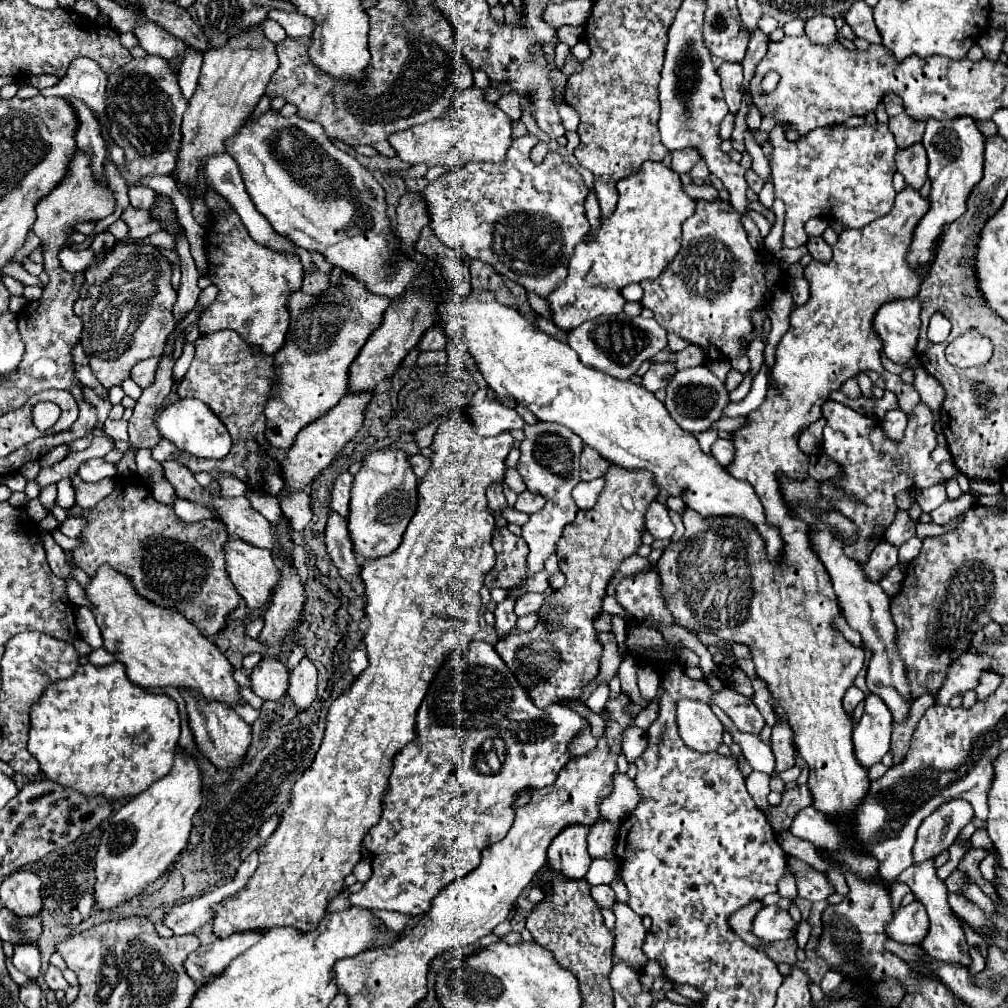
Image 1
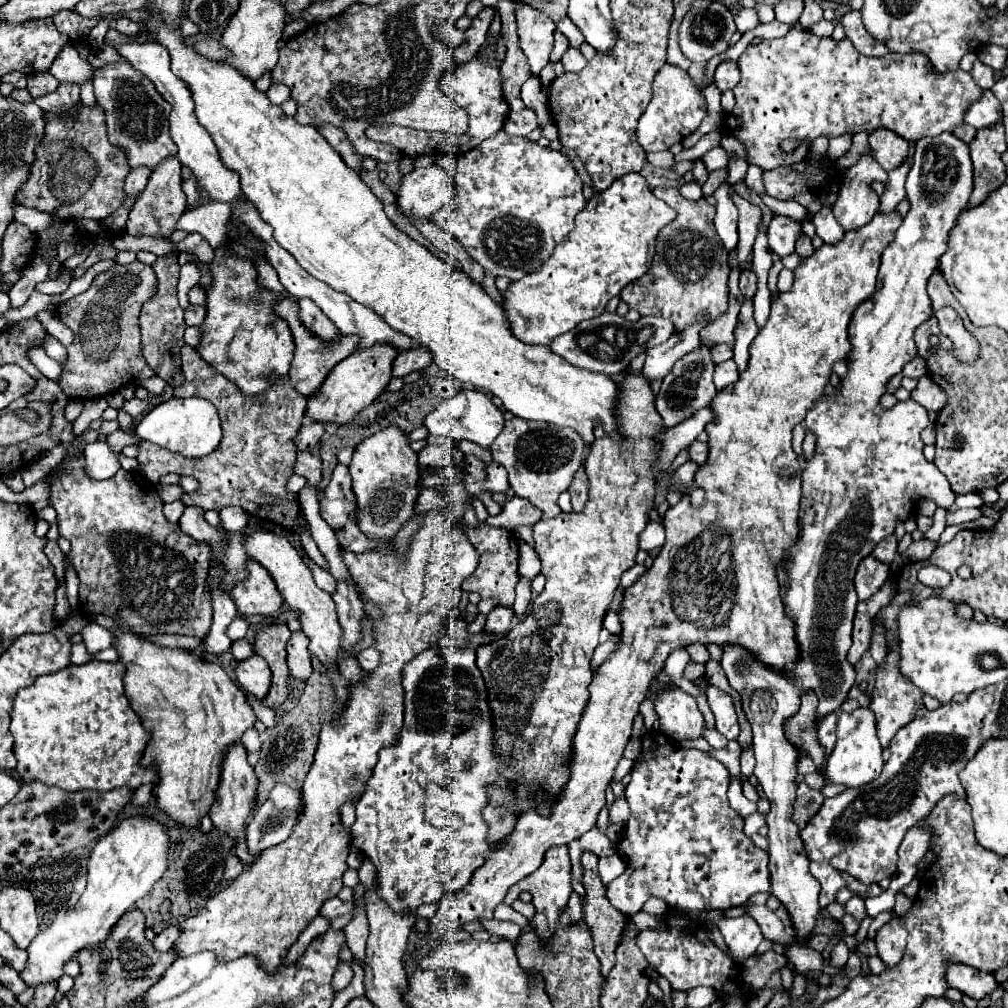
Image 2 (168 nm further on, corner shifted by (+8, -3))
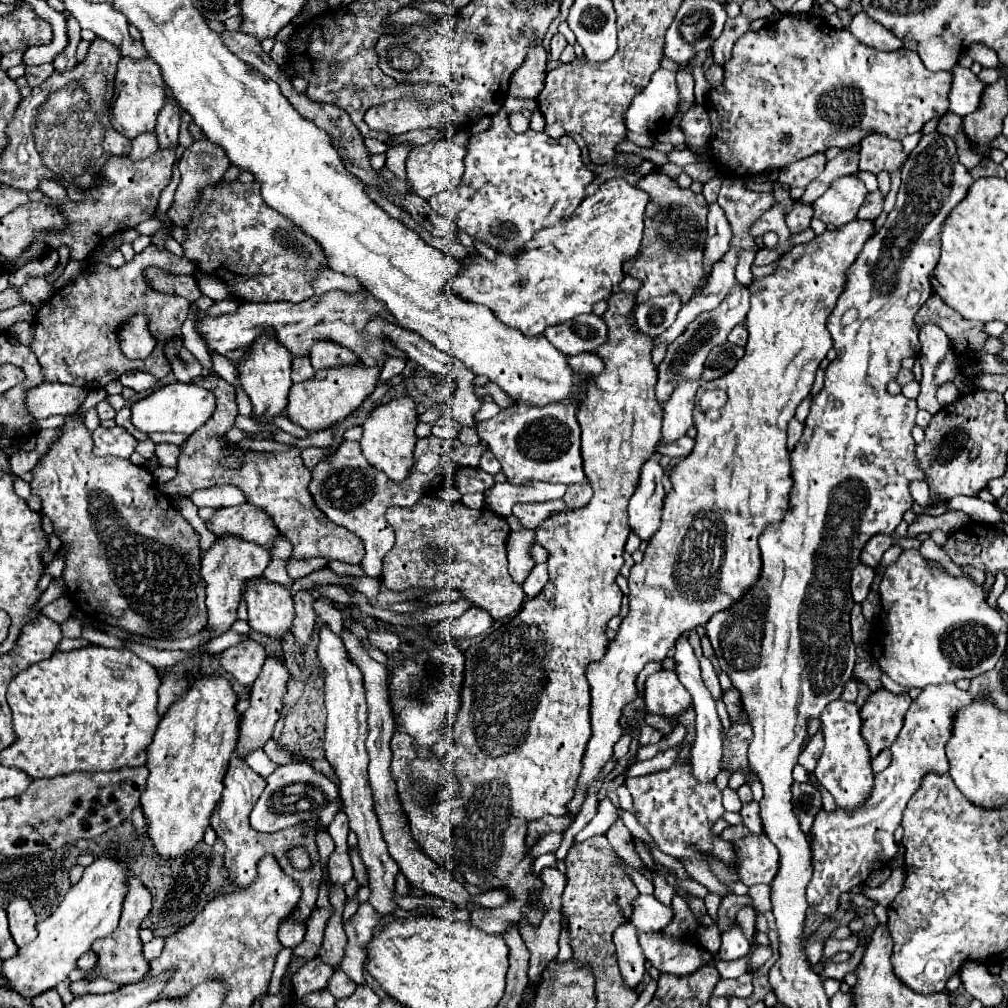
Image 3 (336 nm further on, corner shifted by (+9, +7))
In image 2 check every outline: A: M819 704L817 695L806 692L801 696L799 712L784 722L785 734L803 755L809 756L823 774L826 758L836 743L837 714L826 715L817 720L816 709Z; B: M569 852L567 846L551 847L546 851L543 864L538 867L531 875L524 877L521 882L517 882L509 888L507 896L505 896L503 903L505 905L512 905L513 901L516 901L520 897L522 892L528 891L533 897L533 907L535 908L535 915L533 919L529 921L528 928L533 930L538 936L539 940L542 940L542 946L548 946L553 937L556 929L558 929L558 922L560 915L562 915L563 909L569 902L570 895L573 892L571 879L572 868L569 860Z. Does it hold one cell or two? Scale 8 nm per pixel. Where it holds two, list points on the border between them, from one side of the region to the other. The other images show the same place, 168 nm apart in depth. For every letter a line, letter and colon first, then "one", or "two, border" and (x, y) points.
A: two, border (819, 721), (816, 727), (816, 740), (826, 757)
B: one

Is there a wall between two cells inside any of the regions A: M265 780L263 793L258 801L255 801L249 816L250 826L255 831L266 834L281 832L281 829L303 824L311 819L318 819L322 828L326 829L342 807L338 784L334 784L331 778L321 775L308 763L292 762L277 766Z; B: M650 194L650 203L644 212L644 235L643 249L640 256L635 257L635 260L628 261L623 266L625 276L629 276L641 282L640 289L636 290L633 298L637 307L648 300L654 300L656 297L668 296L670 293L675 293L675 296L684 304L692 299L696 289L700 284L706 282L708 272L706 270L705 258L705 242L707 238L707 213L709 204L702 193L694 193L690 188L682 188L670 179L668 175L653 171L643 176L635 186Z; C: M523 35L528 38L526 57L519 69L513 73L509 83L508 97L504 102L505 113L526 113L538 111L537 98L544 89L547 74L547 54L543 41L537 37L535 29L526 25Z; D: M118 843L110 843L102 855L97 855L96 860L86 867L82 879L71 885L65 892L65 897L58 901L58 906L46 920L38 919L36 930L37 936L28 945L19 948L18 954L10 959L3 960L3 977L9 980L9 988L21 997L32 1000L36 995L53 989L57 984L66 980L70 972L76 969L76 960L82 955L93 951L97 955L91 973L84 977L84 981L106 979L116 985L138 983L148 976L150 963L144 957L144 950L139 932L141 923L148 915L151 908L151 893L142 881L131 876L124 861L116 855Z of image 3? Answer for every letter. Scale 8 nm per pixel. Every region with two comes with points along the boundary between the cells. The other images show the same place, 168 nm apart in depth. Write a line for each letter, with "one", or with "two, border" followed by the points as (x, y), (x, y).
A: one
B: one
C: two, border (509, 96), (532, 97), (536, 100)
D: two, border (129, 874), (118, 924), (106, 936), (97, 939), (90, 946), (91, 950)

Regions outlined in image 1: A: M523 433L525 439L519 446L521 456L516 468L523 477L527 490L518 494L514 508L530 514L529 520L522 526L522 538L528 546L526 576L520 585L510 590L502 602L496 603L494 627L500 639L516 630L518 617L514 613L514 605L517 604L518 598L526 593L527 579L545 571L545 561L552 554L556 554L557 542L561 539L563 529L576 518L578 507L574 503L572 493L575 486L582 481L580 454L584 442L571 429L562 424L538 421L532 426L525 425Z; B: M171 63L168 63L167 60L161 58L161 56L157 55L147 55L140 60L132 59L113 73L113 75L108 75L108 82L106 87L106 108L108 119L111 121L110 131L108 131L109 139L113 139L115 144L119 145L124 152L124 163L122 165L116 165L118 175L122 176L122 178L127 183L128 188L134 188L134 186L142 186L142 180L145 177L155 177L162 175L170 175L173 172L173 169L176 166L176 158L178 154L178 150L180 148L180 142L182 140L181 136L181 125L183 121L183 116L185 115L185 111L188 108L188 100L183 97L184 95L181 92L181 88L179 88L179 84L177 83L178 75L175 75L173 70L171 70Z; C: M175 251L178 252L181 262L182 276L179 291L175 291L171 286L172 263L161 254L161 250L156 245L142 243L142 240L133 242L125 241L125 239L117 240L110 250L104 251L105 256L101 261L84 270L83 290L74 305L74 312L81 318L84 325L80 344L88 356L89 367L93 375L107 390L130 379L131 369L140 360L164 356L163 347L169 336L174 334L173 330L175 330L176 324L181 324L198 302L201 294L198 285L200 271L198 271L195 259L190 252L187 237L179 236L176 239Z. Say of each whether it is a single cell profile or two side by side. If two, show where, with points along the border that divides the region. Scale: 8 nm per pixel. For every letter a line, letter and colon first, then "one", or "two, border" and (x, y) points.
A: two, border (527, 490), (529, 489), (541, 495), (546, 503), (538, 511), (530, 515)
B: one
C: two, border (177, 291), (171, 309), (176, 323)

